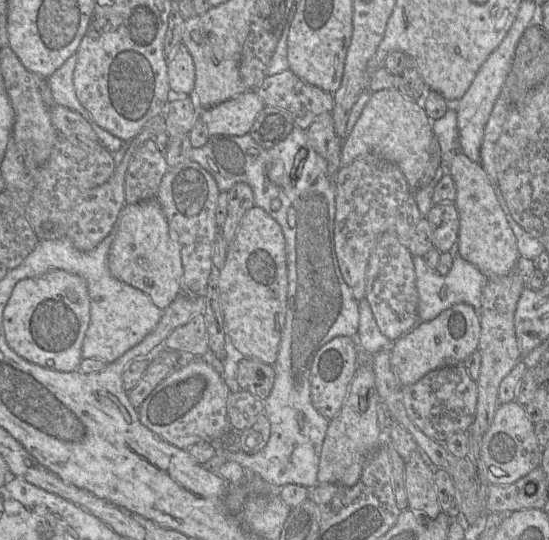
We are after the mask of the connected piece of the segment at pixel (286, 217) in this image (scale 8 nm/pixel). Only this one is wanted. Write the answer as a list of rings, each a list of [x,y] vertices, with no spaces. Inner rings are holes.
[[[295,125],[292,129],[291,133],[287,136],[286,139],[279,142],[277,145],[270,149],[265,149],[259,146],[250,133],[242,135],[242,136],[234,136],[234,135],[215,135],[209,136],[208,142],[200,148],[193,148],[191,152],[191,160],[198,163],[201,167],[207,170],[213,178],[216,180],[217,187],[220,192],[228,192],[236,183],[244,182],[250,185],[253,190],[254,194],[254,203],[256,206],[261,207],[265,210],[273,219],[275,219],[278,224],[281,226],[285,242],[286,242],[286,262],[287,262],[287,269],[288,269],[288,294],[287,294],[287,306],[286,306],[286,320],[285,325],[281,335],[281,341],[279,345],[279,351],[277,360],[273,365],[275,371],[275,380],[271,390],[270,395],[264,401],[264,414],[268,418],[270,422],[270,437],[266,444],[266,446],[259,451],[257,454],[248,455],[241,451],[237,453],[231,453],[227,451],[222,451],[218,449],[216,455],[210,459],[208,462],[203,464],[202,466],[212,473],[218,473],[220,467],[223,463],[227,461],[232,461],[238,463],[242,468],[244,468],[248,473],[255,475],[261,478],[265,483],[267,483],[271,488],[279,490],[285,485],[288,484],[295,484],[307,489],[313,489],[317,485],[317,475],[319,470],[319,463],[320,463],[320,454],[322,451],[323,442],[326,436],[326,432],[329,426],[330,420],[323,417],[312,405],[311,402],[311,369],[314,362],[314,358],[319,351],[319,349],[330,342],[335,337],[353,337],[356,339],[358,347],[362,350],[359,354],[359,365],[370,365],[371,366],[371,356],[375,355],[379,351],[383,349],[390,349],[392,342],[390,339],[385,337],[379,330],[375,318],[372,314],[371,307],[367,301],[367,299],[363,299],[361,301],[357,301],[349,286],[345,283],[340,267],[338,264],[338,259],[335,250],[335,240],[334,240],[334,229],[335,229],[335,215],[336,215],[336,191],[335,185],[333,182],[334,177],[330,177],[327,171],[327,162],[326,160],[311,146],[310,140],[308,138],[307,130],[301,129]],[[303,148],[308,150],[308,155],[303,163],[303,168],[301,171],[300,176],[297,178],[296,181],[291,178],[291,171],[294,165],[294,160],[298,151]],[[278,199],[281,201],[281,208],[279,210],[273,210],[271,207],[271,203],[273,200]]]

